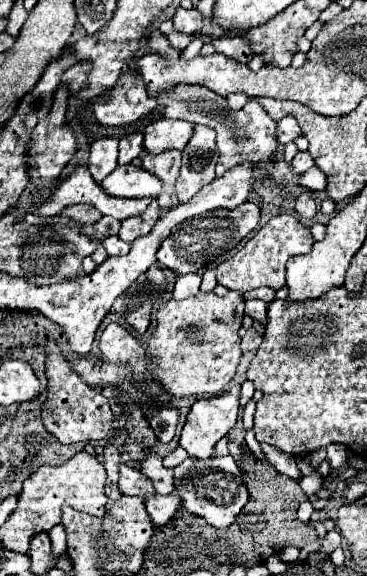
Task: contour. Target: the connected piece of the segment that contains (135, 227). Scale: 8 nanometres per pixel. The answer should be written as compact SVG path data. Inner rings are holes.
M152 199L152 203L148 205L148 209L142 213L142 215L136 215L136 217L128 217L122 227L120 227L120 233L118 237L126 243L132 243L136 241L138 237L144 237L152 231L152 227L156 225L156 221L160 219L160 207L158 207L158 201Z

